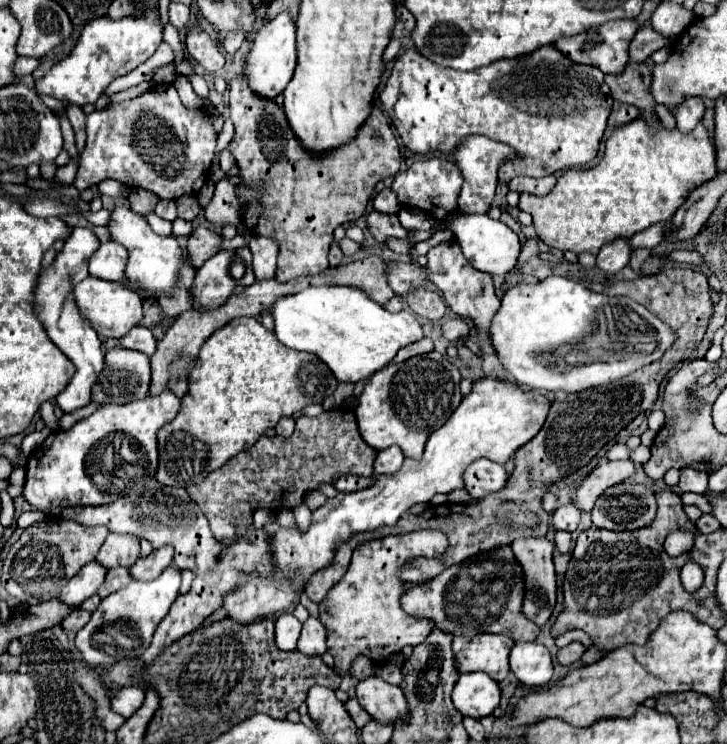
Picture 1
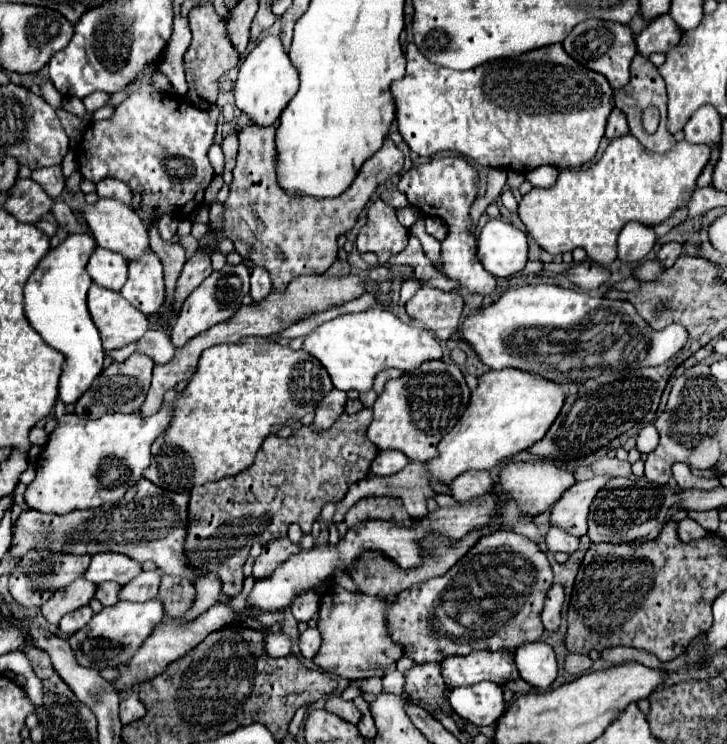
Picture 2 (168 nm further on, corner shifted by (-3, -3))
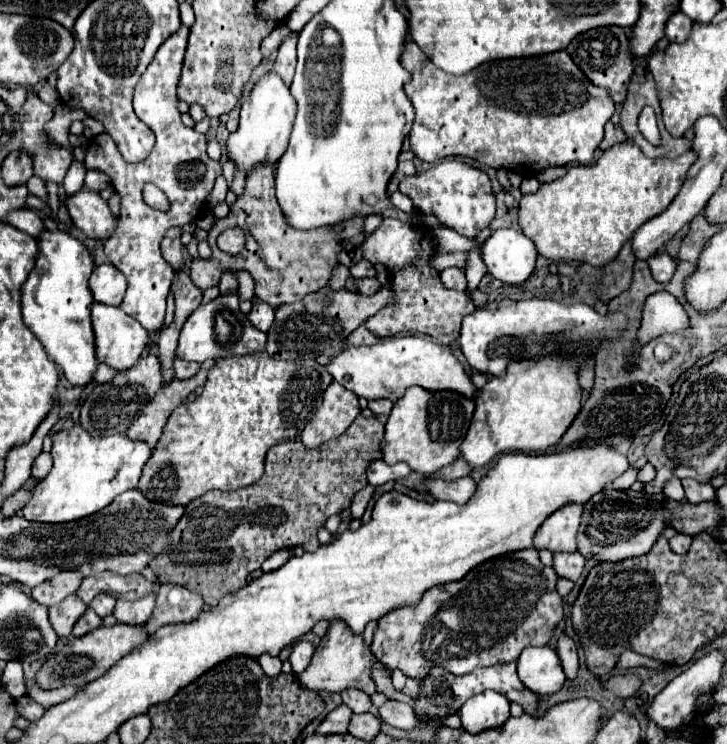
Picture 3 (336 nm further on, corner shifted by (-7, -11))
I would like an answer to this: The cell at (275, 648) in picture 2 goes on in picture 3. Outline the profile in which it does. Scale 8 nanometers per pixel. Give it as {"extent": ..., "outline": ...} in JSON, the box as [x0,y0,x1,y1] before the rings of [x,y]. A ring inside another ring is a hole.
{"extent":[259,654,281,676],"outline":[[[261,654],[259,656],[259,664],[263,668],[263,672],[267,676],[277,676],[281,672],[281,658],[279,656],[271,656],[271,654]]]}

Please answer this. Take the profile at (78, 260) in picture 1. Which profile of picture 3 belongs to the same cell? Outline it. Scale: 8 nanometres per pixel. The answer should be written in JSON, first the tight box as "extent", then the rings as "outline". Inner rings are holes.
{"extent":[21,230,99,386],"outline":[[[45,230],[39,236],[39,256],[35,268],[21,288],[23,322],[73,386],[89,384],[99,364],[91,326],[93,294],[87,284],[91,270],[93,258],[81,240],[61,230]]]}

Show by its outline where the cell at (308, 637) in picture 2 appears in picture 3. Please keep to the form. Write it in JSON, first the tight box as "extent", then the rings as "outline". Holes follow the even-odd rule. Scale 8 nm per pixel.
{"extent":[289,642,315,674],"outline":[[[297,642],[295,644],[295,648],[289,656],[289,662],[291,662],[295,674],[301,674],[309,666],[309,662],[313,658],[313,652],[315,652],[315,648],[313,648],[311,642]]]}

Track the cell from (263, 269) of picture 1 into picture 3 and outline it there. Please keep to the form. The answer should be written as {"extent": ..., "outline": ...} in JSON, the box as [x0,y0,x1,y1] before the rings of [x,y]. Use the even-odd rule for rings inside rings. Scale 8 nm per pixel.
{"extent":[247,302,275,332],"outline":[[[257,302],[247,316],[249,316],[249,320],[253,322],[253,326],[255,326],[257,330],[267,332],[267,330],[271,328],[273,320],[275,320],[275,310],[273,310],[267,302]]]}

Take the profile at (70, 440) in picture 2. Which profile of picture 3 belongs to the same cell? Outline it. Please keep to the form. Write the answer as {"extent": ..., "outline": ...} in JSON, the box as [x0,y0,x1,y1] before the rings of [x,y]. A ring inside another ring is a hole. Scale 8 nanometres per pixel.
{"extent":[23,424,151,522],"outline":[[[81,424],[53,434],[53,468],[47,478],[39,480],[33,496],[23,508],[23,516],[35,522],[73,522],[91,516],[109,506],[115,496],[137,488],[145,462],[151,456],[151,446],[143,440],[131,440],[125,434],[91,436]]]}

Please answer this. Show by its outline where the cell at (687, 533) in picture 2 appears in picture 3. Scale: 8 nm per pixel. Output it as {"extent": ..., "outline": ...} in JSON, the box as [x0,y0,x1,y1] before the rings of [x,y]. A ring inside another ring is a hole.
{"extent":[669,534,693,554],"outline":[[[675,534],[675,536],[669,540],[673,552],[677,552],[677,554],[685,554],[685,552],[689,550],[691,542],[693,542],[693,536],[687,536],[687,534]]]}

